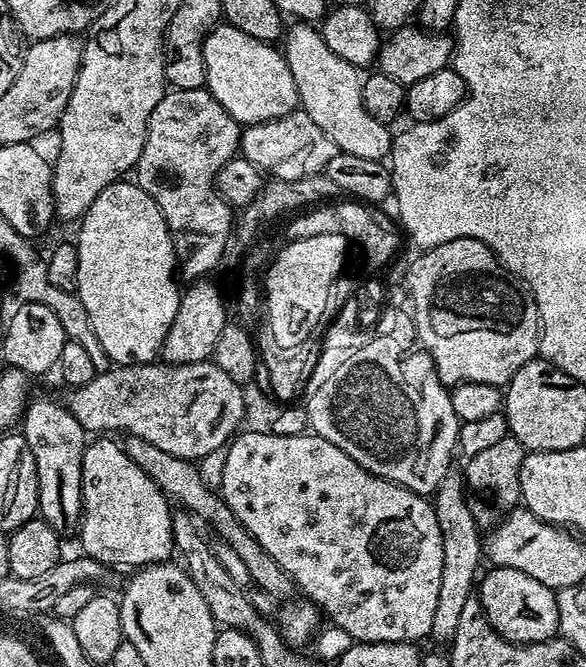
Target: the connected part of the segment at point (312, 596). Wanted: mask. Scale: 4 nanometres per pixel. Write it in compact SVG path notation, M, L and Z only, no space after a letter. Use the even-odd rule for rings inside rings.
M244 430L227 445L223 456L224 465L220 468L220 486L218 485L219 495L224 498L230 510L236 514L236 518L258 540L262 548L292 576L297 589L315 604L323 615L325 612L333 625L346 630L353 642L361 644L377 644L378 642L410 644L420 642L423 636L431 637L434 609L438 607L438 586L442 582L442 530L438 530L435 507L425 497L406 487L370 474L362 466L358 466L358 462L354 462L348 454L338 450L338 446L315 434L304 433L300 436L290 436L275 435L271 430L264 430L264 432Z

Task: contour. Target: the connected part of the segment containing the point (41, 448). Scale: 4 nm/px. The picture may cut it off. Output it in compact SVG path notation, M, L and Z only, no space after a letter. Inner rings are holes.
M48 396L29 399L28 407L22 417L22 435L26 438L26 446L30 446L30 454L34 454L34 466L38 474L38 490L40 491L39 519L48 523L54 531L67 534L75 533L80 527L82 510L82 458L86 447L86 433L78 418L70 414L70 410L59 399L51 400Z

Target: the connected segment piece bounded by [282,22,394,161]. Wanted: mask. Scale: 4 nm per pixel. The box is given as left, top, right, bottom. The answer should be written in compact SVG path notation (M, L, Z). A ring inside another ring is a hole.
M296 22L287 29L282 51L290 66L290 74L294 74L302 111L310 114L329 138L334 138L339 151L354 154L354 158L383 161L391 153L394 136L389 125L378 122L362 102L361 69L346 62L346 58L338 58L338 54L326 46L319 27L308 22Z

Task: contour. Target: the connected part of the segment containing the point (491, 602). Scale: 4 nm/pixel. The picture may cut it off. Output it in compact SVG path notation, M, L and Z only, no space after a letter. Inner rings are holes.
M495 566L489 569L488 573L485 571L479 577L478 595L492 629L503 640L508 640L512 644L533 644L539 640L553 639L560 626L556 592L542 586L542 582L530 578L530 574L522 574L522 570Z

